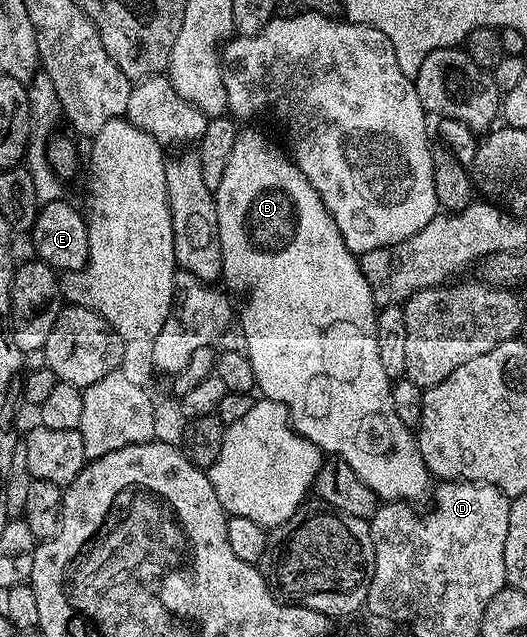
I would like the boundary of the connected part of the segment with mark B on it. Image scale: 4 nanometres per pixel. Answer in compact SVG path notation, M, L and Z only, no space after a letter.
M238 131L235 150L231 150L231 162L227 162L227 170L223 173L223 182L215 189L217 197L217 217L219 218L219 242L223 254L221 275L224 283L229 283L237 292L246 292L249 297L245 300L245 309L240 309L239 324L245 335L243 351L249 357L251 370L255 370L256 391L266 400L279 402L289 412L289 419L293 421L294 430L304 440L320 448L322 453L333 455L333 458L347 462L351 470L360 480L426 480L430 479L427 466L419 454L417 437L414 429L407 427L399 414L395 414L393 401L393 384L383 370L383 362L379 359L379 342L377 341L377 313L378 304L373 300L372 288L369 280L363 274L358 257L343 242L339 234L339 226L331 218L327 206L319 198L315 186L311 186L309 179L301 173L299 166L284 151L280 152L275 145L261 132Z

